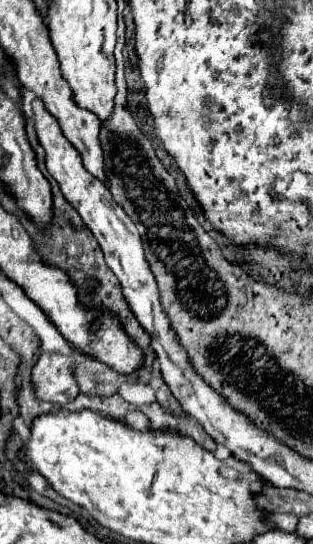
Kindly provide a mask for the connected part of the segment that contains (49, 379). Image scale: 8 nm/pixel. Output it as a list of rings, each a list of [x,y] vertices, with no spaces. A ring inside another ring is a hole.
[[[42,353],[32,369],[34,395],[40,401],[66,405],[76,399],[78,385],[72,375],[72,361],[60,353]]]

